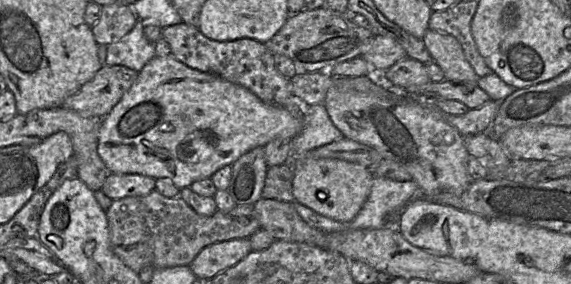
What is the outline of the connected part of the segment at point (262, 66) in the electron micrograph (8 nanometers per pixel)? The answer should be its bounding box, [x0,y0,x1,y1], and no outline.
[162,22,302,113]

